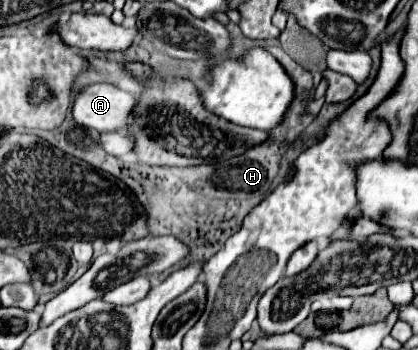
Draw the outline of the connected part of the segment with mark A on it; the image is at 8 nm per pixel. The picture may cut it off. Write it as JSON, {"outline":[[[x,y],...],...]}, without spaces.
{"outline":[[[109,83],[85,87],[73,101],[73,119],[101,133],[113,133],[131,125],[137,99]]]}

